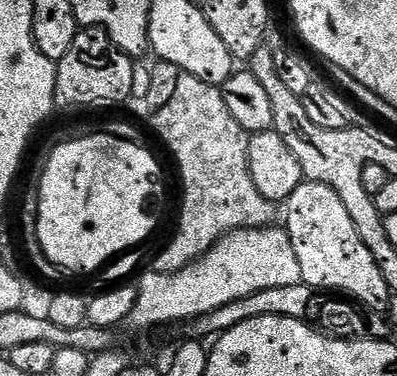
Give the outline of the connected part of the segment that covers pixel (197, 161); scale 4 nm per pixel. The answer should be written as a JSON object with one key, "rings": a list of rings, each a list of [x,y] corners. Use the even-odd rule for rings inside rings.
{"rings":[[[182,73],[176,86],[176,91],[173,92],[172,99],[169,100],[167,106],[157,110],[153,117],[154,129],[158,132],[159,139],[170,148],[170,153],[174,156],[175,163],[178,164],[178,173],[182,176],[182,214],[178,217],[178,230],[175,231],[174,238],[170,241],[170,246],[155,259],[154,265],[152,265],[153,272],[175,273],[184,267],[188,267],[196,259],[200,259],[205,255],[225,233],[231,233],[237,229],[264,229],[275,224],[275,202],[264,199],[264,195],[260,195],[260,191],[256,191],[256,183],[252,183],[252,171],[248,167],[248,143],[250,142],[251,134],[246,133],[244,127],[240,127],[240,123],[236,123],[236,119],[232,119],[232,111],[228,111],[228,103],[224,103],[224,95],[219,86],[209,85],[207,81],[191,73]]]}

